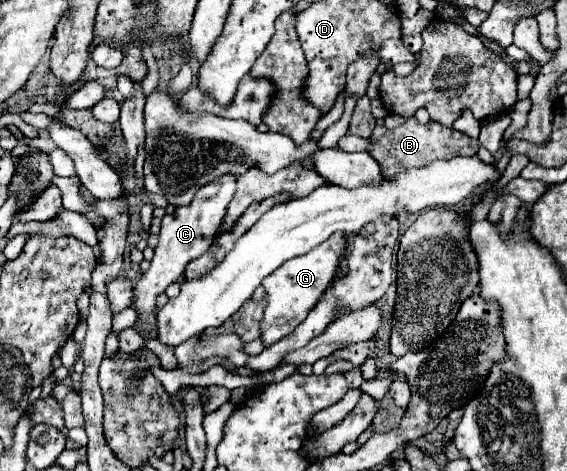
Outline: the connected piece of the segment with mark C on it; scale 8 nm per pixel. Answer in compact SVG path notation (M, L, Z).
M226 173L218 179L202 185L196 191L190 205L176 207L176 211L172 215L162 217L162 229L160 229L160 237L158 237L158 245L156 245L156 253L150 263L150 269L134 285L134 307L140 315L140 327L142 327L140 333L144 339L152 339L156 335L156 297L160 293L164 293L168 285L180 281L180 277L184 275L184 269L190 261L198 259L200 255L204 255L210 249L216 235L220 233L220 227L222 227L224 215L226 215L226 207L232 201L234 193L236 193L236 175Z

